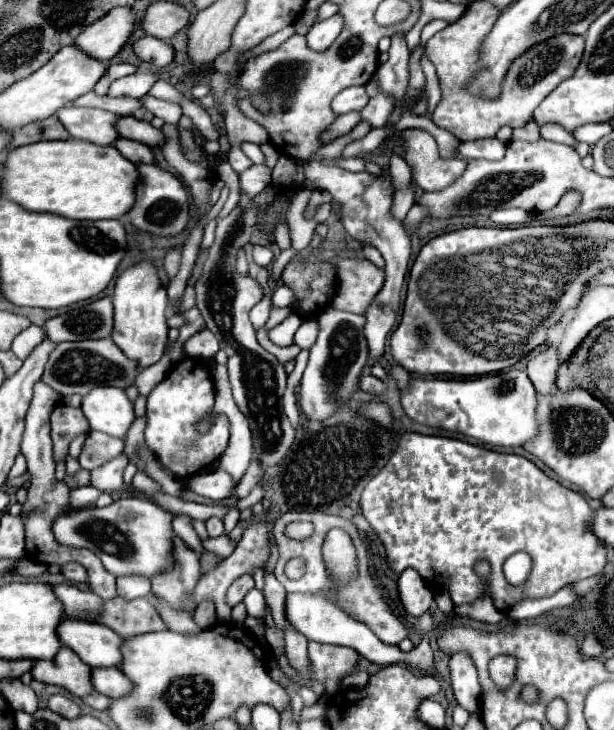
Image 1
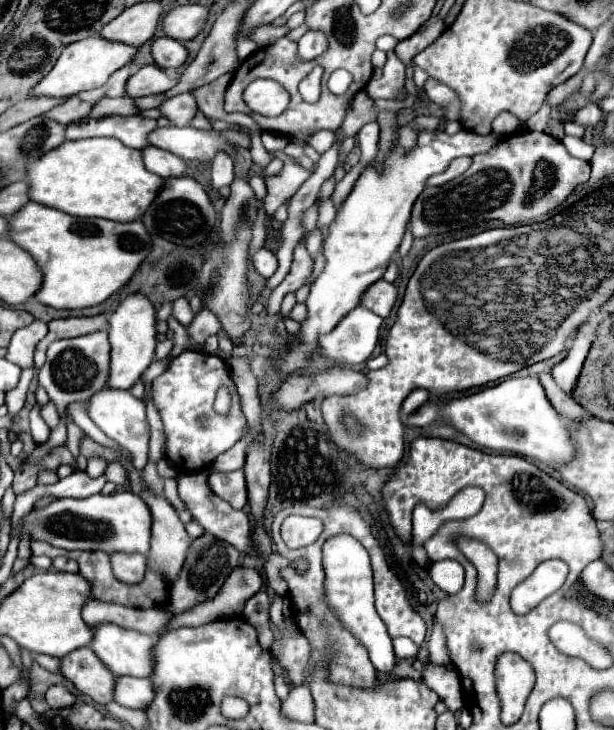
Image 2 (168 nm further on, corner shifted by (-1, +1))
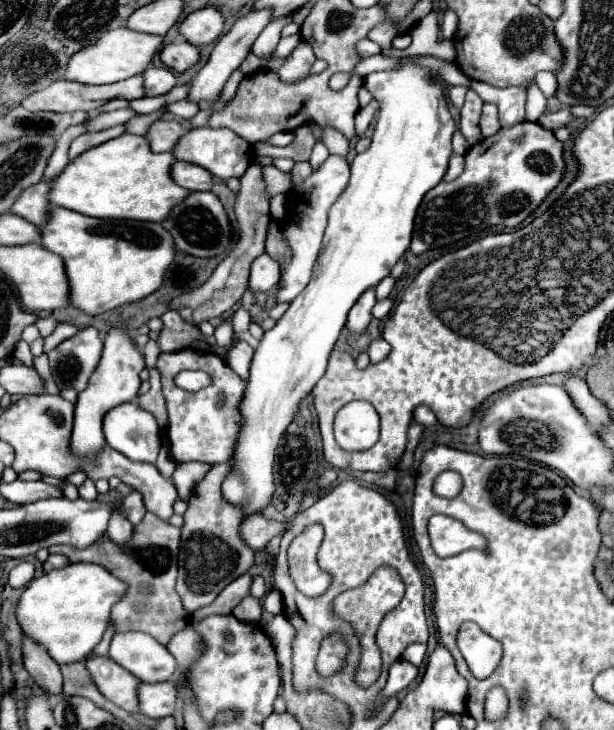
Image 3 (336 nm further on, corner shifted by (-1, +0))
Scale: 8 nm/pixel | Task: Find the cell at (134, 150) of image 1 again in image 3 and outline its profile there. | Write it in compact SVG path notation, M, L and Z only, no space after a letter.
M177 161L173 165L173 179L177 185L189 191L211 191L215 181L207 169L193 163L185 163L185 161Z

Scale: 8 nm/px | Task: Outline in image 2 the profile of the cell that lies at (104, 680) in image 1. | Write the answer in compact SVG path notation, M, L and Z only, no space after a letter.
M117 676L113 688L115 702L127 708L143 710L153 700L153 686L149 678L133 678L133 676Z

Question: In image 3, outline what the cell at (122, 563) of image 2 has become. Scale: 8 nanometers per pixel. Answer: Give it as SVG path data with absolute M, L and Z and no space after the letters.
M115 507L115 511L111 513L109 519L109 527L107 527L107 535L111 541L115 541L117 545L125 545L127 539L131 537L133 525L129 523L129 519L125 519L125 515L119 511L119 507Z

